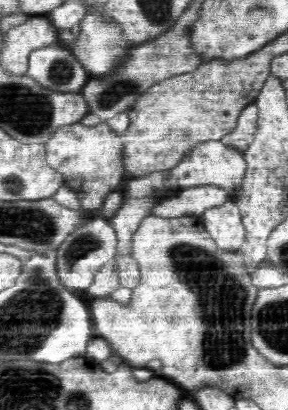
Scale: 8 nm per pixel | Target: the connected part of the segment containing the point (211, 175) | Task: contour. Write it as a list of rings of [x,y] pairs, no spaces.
[[[208,139],[194,145],[193,149],[184,155],[174,168],[166,172],[167,177],[163,186],[170,188],[172,191],[177,192],[181,189],[212,185],[219,186],[232,197],[238,193],[239,189],[242,189],[242,180],[245,179],[247,174],[247,163],[242,150],[226,145],[220,139]]]

